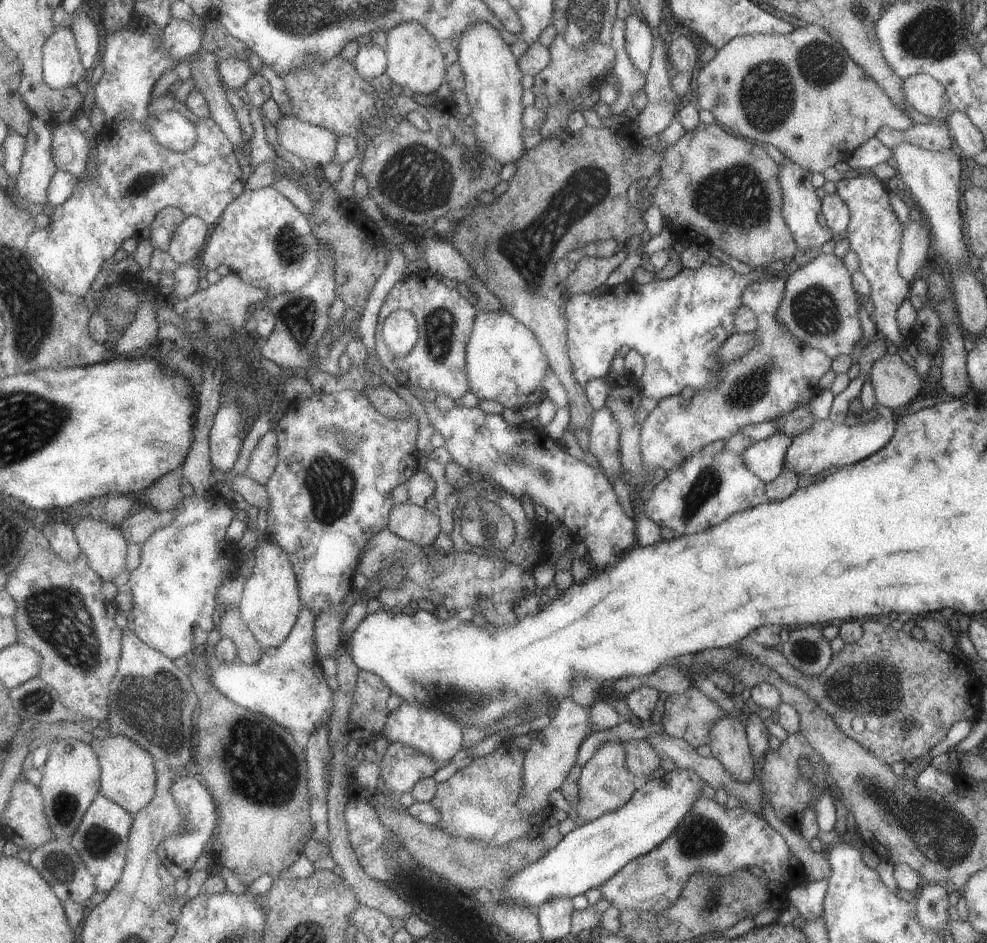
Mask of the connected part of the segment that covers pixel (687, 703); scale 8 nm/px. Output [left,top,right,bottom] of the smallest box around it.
[660,686,725,749]

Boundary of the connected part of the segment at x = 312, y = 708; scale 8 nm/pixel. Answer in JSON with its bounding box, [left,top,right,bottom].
[210,607,334,738]

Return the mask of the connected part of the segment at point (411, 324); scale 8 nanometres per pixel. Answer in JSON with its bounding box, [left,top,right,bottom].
[385,309,419,357]

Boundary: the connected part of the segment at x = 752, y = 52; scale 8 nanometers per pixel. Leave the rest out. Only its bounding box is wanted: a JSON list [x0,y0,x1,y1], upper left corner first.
[692,24,914,173]

